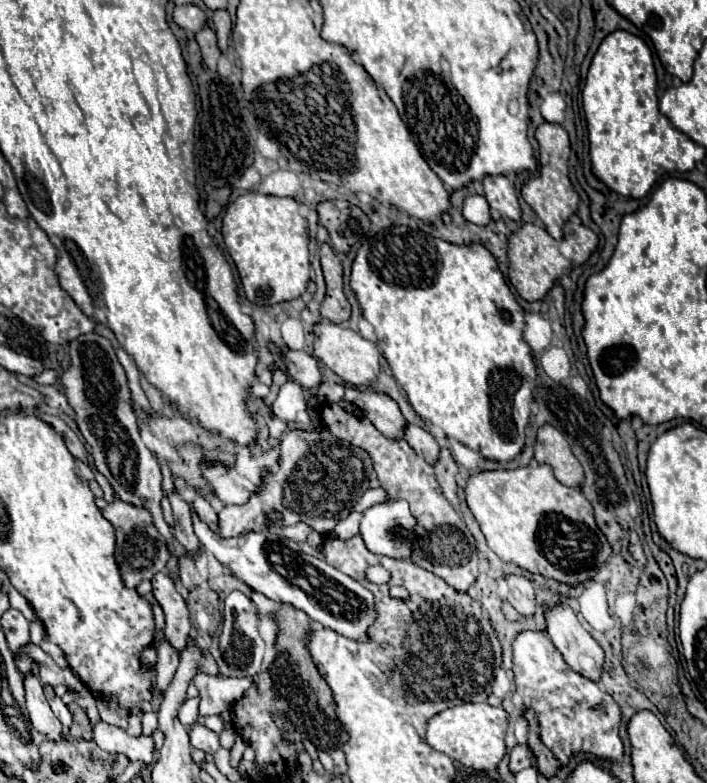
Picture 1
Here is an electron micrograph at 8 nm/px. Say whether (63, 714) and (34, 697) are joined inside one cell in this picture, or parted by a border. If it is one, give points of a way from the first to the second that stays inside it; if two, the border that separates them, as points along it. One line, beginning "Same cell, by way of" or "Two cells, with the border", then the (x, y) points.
Two cells, with the border (44, 685), (44, 693), (47, 702), (49, 703), (51, 710), (54, 712), (54, 715), (57, 716), (57, 718), (61, 721), (61, 734), (64, 737)

